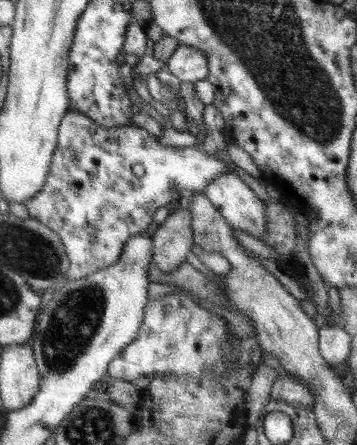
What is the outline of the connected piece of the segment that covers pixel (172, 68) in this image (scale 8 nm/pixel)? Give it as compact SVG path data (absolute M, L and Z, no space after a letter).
M180 45L166 61L166 69L180 81L197 82L208 77L208 58L202 50L190 46Z

